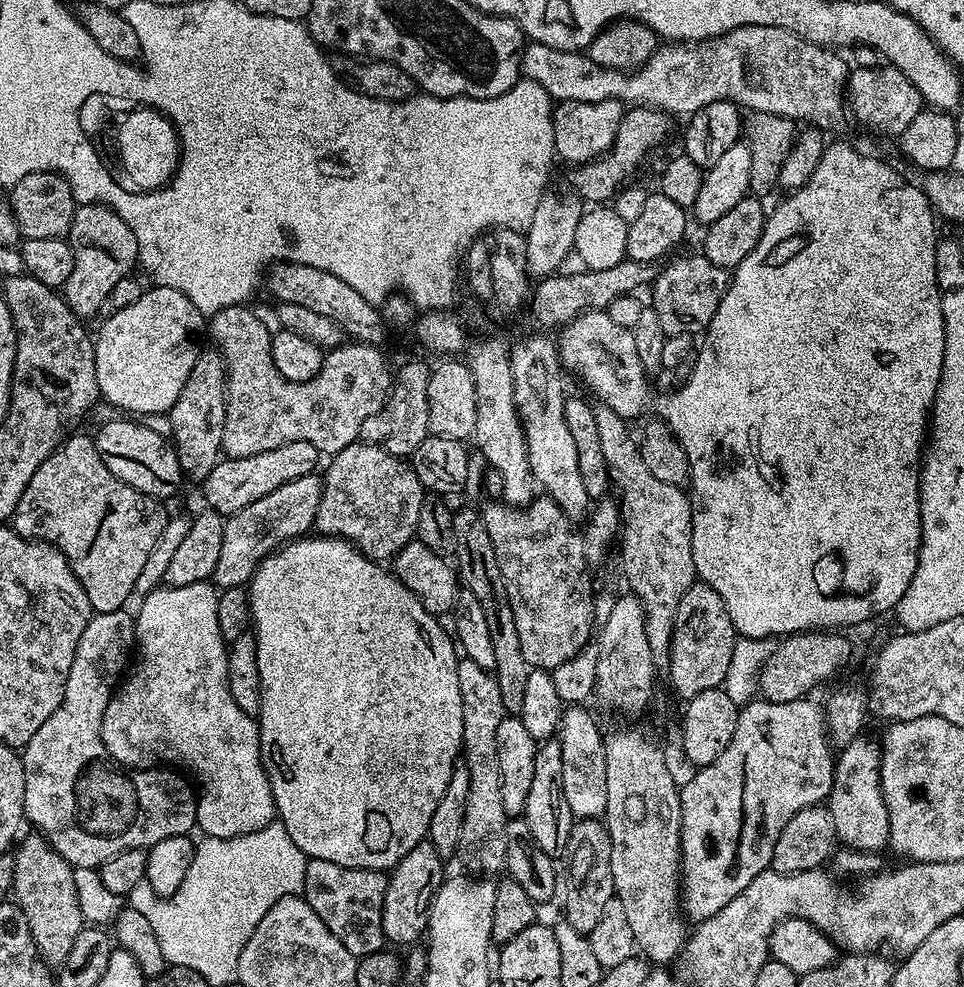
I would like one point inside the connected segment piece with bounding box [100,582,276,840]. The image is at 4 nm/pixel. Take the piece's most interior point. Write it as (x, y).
(177, 697)

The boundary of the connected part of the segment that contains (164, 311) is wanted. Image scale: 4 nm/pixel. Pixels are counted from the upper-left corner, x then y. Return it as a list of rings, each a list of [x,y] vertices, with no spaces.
[[[159,286],[149,287],[138,302],[115,309],[111,314],[113,316],[101,326],[100,333],[94,336],[96,377],[101,397],[121,413],[135,414],[140,418],[171,412],[174,402],[178,402],[178,394],[182,394],[182,386],[186,386],[186,378],[190,378],[190,370],[194,370],[194,362],[200,357],[200,331],[203,328],[205,331],[205,317],[186,294]]]

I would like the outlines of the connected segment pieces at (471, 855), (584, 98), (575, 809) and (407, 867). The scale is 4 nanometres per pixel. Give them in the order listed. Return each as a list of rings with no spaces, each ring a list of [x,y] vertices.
[[[467,658],[458,663],[458,690],[462,694],[462,767],[470,774],[470,794],[466,815],[462,817],[462,835],[458,837],[455,859],[465,873],[492,874],[505,871],[508,862],[506,826],[510,817],[502,806],[502,770],[498,770],[498,725],[506,715],[495,675]]]
[[[747,24],[721,36],[713,36],[710,40],[661,43],[655,54],[635,70],[598,66],[598,62],[591,60],[583,51],[554,50],[554,46],[532,42],[522,53],[522,72],[527,79],[538,82],[538,86],[542,86],[548,97],[556,102],[572,100],[577,104],[619,100],[628,106],[658,108],[673,117],[687,118],[693,112],[702,110],[702,106],[710,106],[710,102],[729,100],[731,104],[738,104],[744,110],[778,114],[793,122],[829,130],[828,128],[843,122],[844,112],[846,116],[850,64],[840,56],[843,55],[839,51],[811,44],[809,40],[803,40],[798,34],[785,28]]]
[[[568,706],[561,711],[558,739],[562,754],[562,786],[564,797],[576,820],[595,820],[606,810],[605,733],[584,706]]]
[[[427,838],[420,841],[410,854],[406,854],[391,869],[386,886],[386,898],[382,902],[382,930],[389,945],[412,944],[428,931],[428,911],[432,897],[446,879],[446,861],[434,850]]]

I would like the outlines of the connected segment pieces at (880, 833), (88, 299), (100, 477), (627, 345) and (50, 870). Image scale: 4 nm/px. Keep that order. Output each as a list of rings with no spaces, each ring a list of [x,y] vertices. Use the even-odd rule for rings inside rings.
[[[861,734],[854,738],[845,748],[839,749],[834,760],[832,770],[832,789],[828,795],[826,806],[830,810],[830,818],[834,818],[834,830],[837,841],[843,847],[853,848],[859,852],[879,853],[880,848],[889,847],[890,814],[886,810],[886,802],[880,785],[880,750],[881,745],[872,740],[867,740],[867,735]]]
[[[105,204],[79,205],[66,239],[74,250],[74,270],[70,273],[70,282],[63,286],[62,295],[76,316],[89,318],[108,304],[114,282],[122,282],[122,278],[133,275],[140,258],[138,242],[134,230],[130,230],[120,215]]]
[[[91,435],[71,436],[44,459],[38,470],[34,470],[34,478],[26,482],[26,490],[22,490],[22,498],[18,498],[10,526],[25,540],[37,539],[53,544],[68,559],[78,582],[82,582],[82,590],[86,590],[86,598],[90,598],[93,613],[118,612],[136,592],[138,574],[142,574],[146,557],[162,535],[166,511],[157,497],[142,494],[110,474]]]
[[[597,310],[571,320],[559,329],[558,336],[560,365],[565,373],[569,377],[577,376],[600,399],[603,407],[619,416],[633,418],[647,406],[649,377],[638,358],[632,329],[618,326],[607,310]]]
[[[25,835],[15,845],[11,895],[22,914],[26,914],[26,926],[30,926],[38,954],[49,968],[56,970],[62,962],[66,962],[66,954],[70,954],[74,938],[78,938],[86,921],[76,889],[77,873],[72,865],[66,862],[66,858],[62,858],[62,854],[58,854],[58,850],[51,848],[43,836],[31,835]]]

